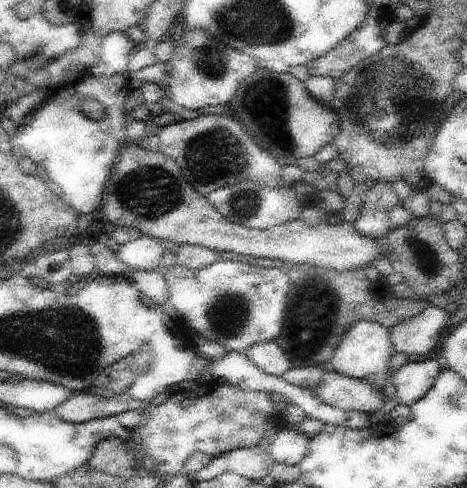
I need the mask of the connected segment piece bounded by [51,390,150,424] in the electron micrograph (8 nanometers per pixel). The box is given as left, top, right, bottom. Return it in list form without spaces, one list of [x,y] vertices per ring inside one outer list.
[[[87,390],[70,395],[61,405],[51,411],[66,422],[80,424],[94,419],[115,417],[120,412],[142,409],[147,405],[150,405],[150,401],[132,398],[129,392],[105,399]]]

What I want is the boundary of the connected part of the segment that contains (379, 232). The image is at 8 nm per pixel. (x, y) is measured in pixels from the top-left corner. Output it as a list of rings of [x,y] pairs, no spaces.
[[[377,181],[366,193],[361,217],[353,222],[358,232],[370,238],[384,238],[394,228],[389,219],[391,210],[400,203],[400,198],[389,182]]]

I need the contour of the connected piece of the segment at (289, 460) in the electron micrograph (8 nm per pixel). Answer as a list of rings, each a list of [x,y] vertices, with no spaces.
[[[287,427],[271,442],[275,462],[299,465],[310,450],[311,438],[300,428]]]

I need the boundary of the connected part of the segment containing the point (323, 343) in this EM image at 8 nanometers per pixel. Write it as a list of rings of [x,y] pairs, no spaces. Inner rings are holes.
[[[284,263],[281,268],[288,274],[291,285],[283,327],[274,341],[292,358],[296,367],[322,366],[330,361],[352,323],[362,319],[376,321],[391,331],[397,324],[414,318],[430,305],[429,300],[420,300],[411,293],[403,298],[392,296],[386,278],[380,276],[377,281],[370,281],[364,269],[339,271],[306,263]]]

